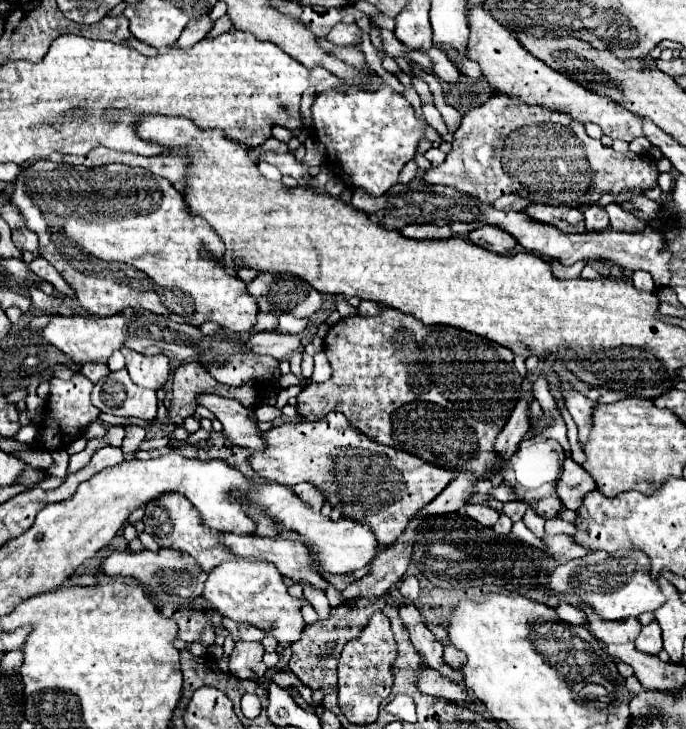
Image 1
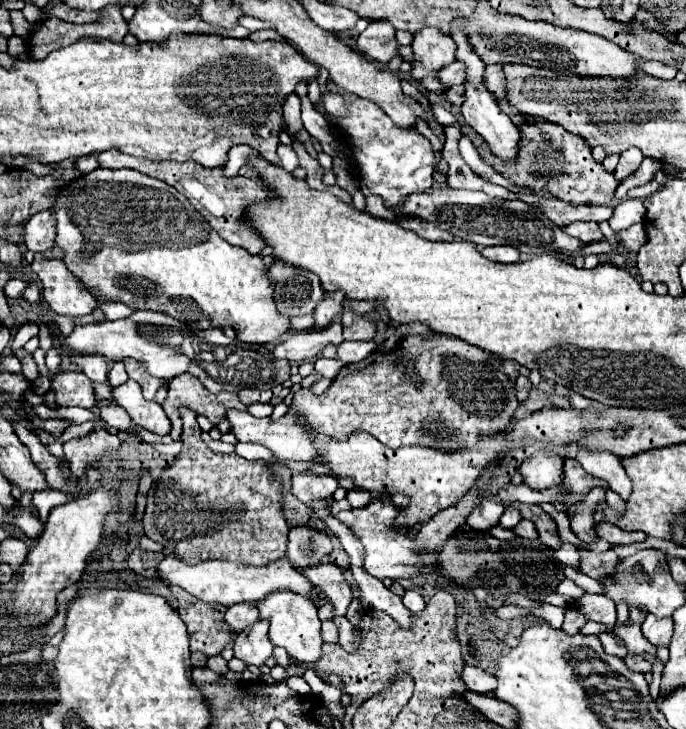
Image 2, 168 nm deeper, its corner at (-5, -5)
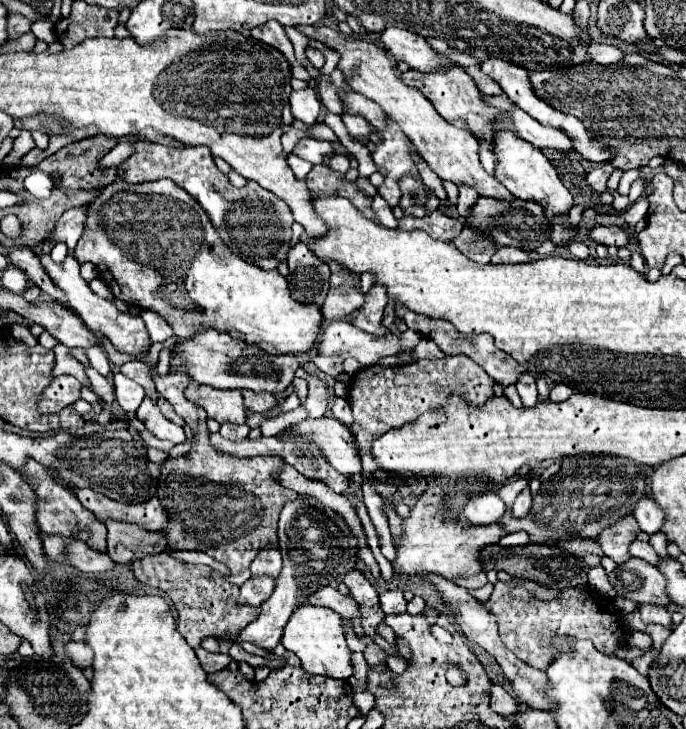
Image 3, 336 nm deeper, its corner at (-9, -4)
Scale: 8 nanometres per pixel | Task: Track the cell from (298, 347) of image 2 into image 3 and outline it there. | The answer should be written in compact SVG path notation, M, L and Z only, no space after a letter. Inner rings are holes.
M333 321L325 327L325 331L321 333L321 341L317 345L319 349L319 355L337 355L337 357L355 357L363 367L371 367L375 365L381 357L389 357L389 355L395 355L399 351L405 351L405 349L413 349L417 343L421 341L421 335L417 331L405 331L403 337L397 337L397 335L383 335L383 337L377 337L377 335L369 335L357 327L353 327L349 321Z

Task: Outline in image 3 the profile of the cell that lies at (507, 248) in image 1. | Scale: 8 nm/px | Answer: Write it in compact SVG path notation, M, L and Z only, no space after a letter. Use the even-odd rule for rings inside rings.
M499 247L491 263L529 263L529 255L517 247Z

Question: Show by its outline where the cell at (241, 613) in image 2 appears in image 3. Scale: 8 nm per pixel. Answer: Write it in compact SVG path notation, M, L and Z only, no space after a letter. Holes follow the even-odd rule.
M267 575L251 577L249 581L245 581L245 583L241 585L239 603L259 607L265 599L269 599L269 595L273 593L273 589L275 589L275 579L269 579Z

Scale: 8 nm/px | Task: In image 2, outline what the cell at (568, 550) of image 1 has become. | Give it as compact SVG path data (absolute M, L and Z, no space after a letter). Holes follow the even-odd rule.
M579 550L581 560L579 560L579 570L591 578L601 578L607 572L611 572L615 568L615 564L619 562L619 556L613 550L605 550L605 552L595 552L595 550Z

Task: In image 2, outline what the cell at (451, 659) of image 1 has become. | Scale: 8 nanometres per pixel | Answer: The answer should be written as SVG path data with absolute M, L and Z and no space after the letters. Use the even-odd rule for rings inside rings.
M465 664L463 672L461 672L461 680L465 682L465 686L477 694L489 694L495 690L495 678L491 678L491 674L487 674L481 668L469 666Z

